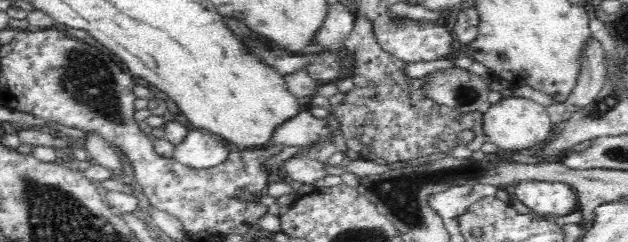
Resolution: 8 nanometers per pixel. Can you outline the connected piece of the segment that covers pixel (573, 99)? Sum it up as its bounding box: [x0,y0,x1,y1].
[564,41,605,115]

